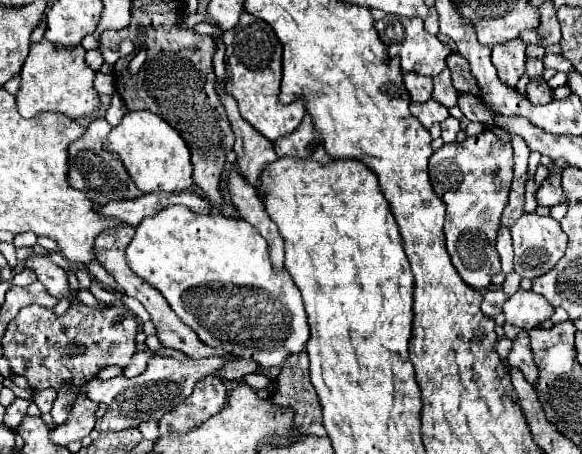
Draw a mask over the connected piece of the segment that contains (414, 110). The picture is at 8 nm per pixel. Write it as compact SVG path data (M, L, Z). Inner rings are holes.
M428 99L424 103L410 103L410 113L418 117L426 129L430 129L432 123L442 123L448 117L448 109L434 99Z

